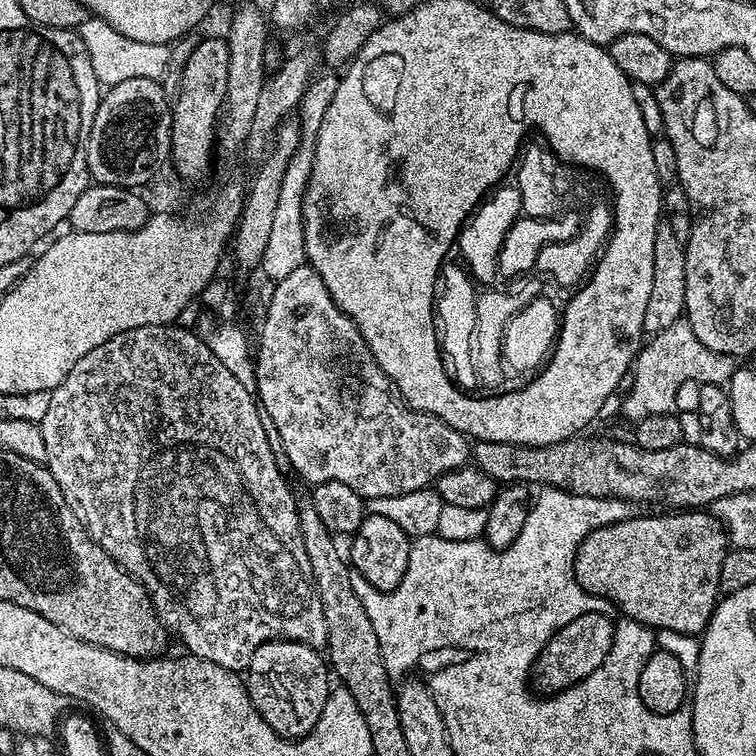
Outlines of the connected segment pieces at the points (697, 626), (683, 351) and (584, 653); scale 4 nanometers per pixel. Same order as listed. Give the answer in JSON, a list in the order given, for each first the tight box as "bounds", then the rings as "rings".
[{"bounds":[572,510,730,638],"rings":[[[684,510],[668,515],[672,516],[637,515],[607,530],[590,533],[578,546],[572,569],[582,590],[606,598],[609,605],[617,604],[620,612],[637,625],[645,624],[661,632],[678,630],[678,634],[696,638],[703,633],[721,599],[722,558],[730,551],[730,541],[724,525],[711,511]]]},{"bounds":[622,318,737,424],"rings":[[[682,318],[666,330],[655,333],[637,353],[632,367],[633,384],[625,393],[622,412],[632,424],[650,413],[674,414],[677,411],[676,400],[684,384],[692,380],[694,384],[723,387],[732,379],[737,367],[735,357],[710,350],[699,342],[693,327],[686,318]]]},{"bounds":[534,612,615,694],"rings":[[[587,612],[552,635],[534,665],[534,684],[537,689],[541,688],[541,693],[555,694],[573,688],[608,660],[615,632],[614,620],[610,617],[602,612]]]}]

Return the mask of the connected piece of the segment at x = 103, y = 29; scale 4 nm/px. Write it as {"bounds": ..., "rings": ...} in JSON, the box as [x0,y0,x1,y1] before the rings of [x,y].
{"bounds":[78,18,204,98],"rings":[[[95,18],[83,20],[80,23],[78,35],[84,39],[86,50],[90,54],[90,62],[94,66],[94,74],[99,78],[101,85],[111,86],[126,78],[158,74],[163,92],[169,98],[175,97],[179,92],[186,62],[204,39],[199,31],[193,30],[173,41],[170,47],[166,44],[136,42],[134,38],[128,38],[126,34],[118,34],[118,30],[114,30],[114,26],[110,26],[106,21]]]}

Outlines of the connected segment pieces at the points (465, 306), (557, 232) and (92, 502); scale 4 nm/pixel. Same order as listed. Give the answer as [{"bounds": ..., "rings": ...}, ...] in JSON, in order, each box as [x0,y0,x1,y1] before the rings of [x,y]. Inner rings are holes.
[{"bounds":[438,219,480,399],"rings":[[[462,219],[460,225],[457,225],[456,231],[452,234],[450,240],[450,268],[448,268],[448,248],[444,250],[442,256],[442,278],[438,282],[438,308],[440,308],[440,316],[442,316],[442,324],[444,324],[444,353],[440,356],[438,371],[444,373],[446,382],[446,390],[454,390],[458,378],[464,380],[464,399],[466,399],[466,380],[472,382],[474,380],[474,354],[472,348],[468,346],[468,336],[470,330],[474,328],[474,310],[472,310],[472,298],[480,298],[480,296],[470,296],[470,286],[466,282],[466,276],[472,278],[472,264],[462,248]]]},{"bounds":[494,167,602,276],"rings":[[[586,167],[584,172],[566,172],[566,176],[570,178],[570,188],[568,188],[564,202],[558,208],[552,208],[552,214],[532,214],[528,210],[522,210],[522,212],[516,210],[514,218],[510,220],[508,228],[504,230],[498,250],[494,254],[494,272],[500,272],[504,276],[514,276],[514,274],[520,274],[522,270],[534,270],[534,272],[542,274],[544,264],[540,262],[540,256],[538,256],[540,244],[546,244],[552,240],[564,240],[564,246],[570,246],[570,240],[578,240],[578,230],[584,222],[582,216],[594,214],[594,206],[596,206],[594,182],[596,182],[596,172],[600,171],[602,170]],[[572,200],[584,200],[584,210],[578,210],[578,206],[574,210],[570,210],[568,206]],[[558,219],[560,221],[555,224]]]},{"bounds":[39,322,328,674],"rings":[[[173,322],[159,324],[158,326],[138,326],[134,330],[126,330],[114,338],[110,338],[110,342],[102,342],[102,346],[90,350],[90,354],[83,356],[69,370],[61,384],[52,389],[50,407],[46,410],[46,418],[42,418],[39,423],[42,430],[42,442],[46,442],[46,467],[50,470],[50,474],[54,474],[54,482],[58,482],[62,494],[78,509],[84,527],[88,529],[88,535],[91,536],[94,542],[98,542],[98,546],[102,546],[102,550],[106,550],[106,554],[110,554],[110,558],[114,558],[116,564],[119,564],[124,571],[129,572],[148,591],[148,597],[152,600],[152,608],[156,612],[156,617],[163,622],[165,628],[175,639],[177,636],[188,647],[185,649],[191,655],[202,658],[206,662],[214,662],[218,666],[240,674],[247,669],[248,663],[254,657],[254,650],[258,650],[258,646],[267,644],[269,640],[296,640],[299,644],[305,644],[317,650],[327,649],[328,627],[326,626],[326,614],[322,614],[322,598],[316,589],[310,558],[306,555],[306,545],[302,542],[302,530],[298,522],[298,514],[300,513],[298,500],[297,497],[292,497],[292,488],[284,481],[284,476],[280,473],[280,464],[276,461],[275,454],[272,453],[272,444],[268,441],[269,429],[266,427],[265,417],[258,407],[257,397],[247,390],[245,386],[242,386],[242,383],[238,382],[237,378],[234,378],[234,375],[230,374],[230,371],[226,370],[225,366],[222,366],[222,362],[211,353],[211,350],[207,348],[204,341],[191,327],[188,329],[179,328],[180,326],[179,323]]]}]

